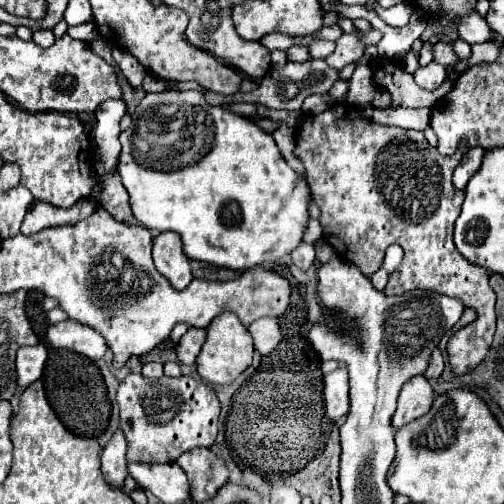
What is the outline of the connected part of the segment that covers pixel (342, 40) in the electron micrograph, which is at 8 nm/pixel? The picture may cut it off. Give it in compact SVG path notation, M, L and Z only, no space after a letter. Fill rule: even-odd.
M342 34L336 40L336 50L326 58L326 64L340 70L346 64L358 62L364 56L364 50L366 50L366 46L362 44L358 34Z

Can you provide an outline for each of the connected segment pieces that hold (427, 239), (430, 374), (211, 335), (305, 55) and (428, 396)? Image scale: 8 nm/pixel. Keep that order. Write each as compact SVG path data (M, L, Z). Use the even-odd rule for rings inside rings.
M334 104L330 110L322 114L306 116L296 130L294 154L306 168L308 186L312 190L314 202L320 208L318 222L324 230L324 238L340 258L356 264L360 272L370 278L382 266L386 248L390 244L400 244L404 257L389 277L384 288L386 296L396 296L414 288L434 290L438 294L458 298L462 300L464 306L470 306L478 312L478 320L474 320L474 326L464 326L464 330L458 330L456 336L452 336L446 346L448 360L456 376L476 368L480 360L486 356L490 340L494 336L496 294L488 284L490 274L484 268L478 268L468 260L464 260L464 256L456 250L452 240L454 222L464 202L464 192L454 188L452 184L452 172L458 166L462 154L458 152L458 156L446 158L428 144L422 132L366 122L358 116L358 110L354 106L344 104Z
M434 350L434 352L432 352L432 358L430 358L430 364L428 364L428 370L424 372L424 376L426 376L428 380L434 380L434 378L440 378L442 370L444 370L442 354L440 354L440 350Z
M222 312L210 322L206 334L208 338L204 342L204 348L196 358L196 370L200 378L210 384L232 384L252 364L254 346L248 328L238 320L234 312Z
M292 46L292 48L286 52L286 56L288 56L290 60L294 60L294 62L306 62L306 60L310 58L310 52L308 52L308 48L304 48L304 46Z
M416 376L414 380L410 380L410 384L406 384L406 388L402 388L400 392L398 408L392 416L392 428L400 430L404 424L424 416L430 410L432 400L434 392L424 376Z

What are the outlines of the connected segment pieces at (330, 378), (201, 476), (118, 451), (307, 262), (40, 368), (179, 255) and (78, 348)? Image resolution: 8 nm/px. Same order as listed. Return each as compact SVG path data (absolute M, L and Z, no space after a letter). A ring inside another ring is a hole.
M340 366L338 370L324 376L324 404L326 416L330 420L340 420L348 414L348 370Z
M194 448L182 454L176 464L186 472L190 484L190 500L206 500L206 490L218 490L228 482L228 468L220 456L208 448Z
M118 430L108 446L102 452L102 472L104 480L112 488L124 488L124 480L128 478L128 460L126 460L126 440L122 430Z
M302 242L298 248L294 248L294 252L292 252L290 256L292 256L292 262L294 262L300 270L308 270L308 268L314 264L314 260L316 260L316 256L314 256L314 246L312 246L312 244L306 244L306 242Z
M44 344L36 346L22 346L16 356L16 372L18 372L18 386L26 388L34 380L38 380L44 372L44 362L48 358L48 348Z
M162 232L154 238L152 260L156 270L172 284L176 290L184 290L192 282L190 260L182 252L182 242L176 232Z
M64 320L48 328L48 342L54 348L70 348L90 360L100 360L108 344L102 338L100 332L76 322L76 320Z

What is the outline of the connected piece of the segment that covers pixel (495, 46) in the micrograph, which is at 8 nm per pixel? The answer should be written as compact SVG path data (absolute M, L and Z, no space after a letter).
M484 42L484 44L476 44L472 48L472 56L464 62L458 62L454 72L456 74L462 74L464 70L472 68L474 64L480 64L480 62L492 62L496 56L498 56L498 50L500 50L500 44L498 42Z

